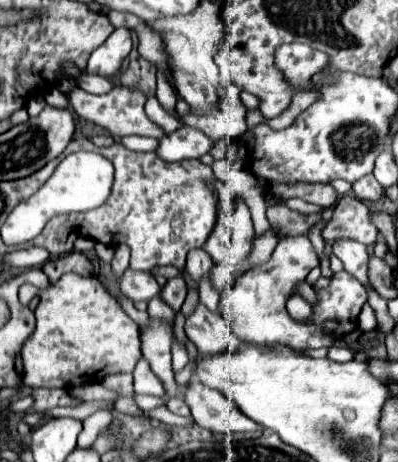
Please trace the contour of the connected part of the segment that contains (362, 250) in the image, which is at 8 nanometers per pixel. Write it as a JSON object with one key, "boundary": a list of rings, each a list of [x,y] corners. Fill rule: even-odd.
{"boundary":[[[337,240],[333,244],[333,254],[345,264],[345,270],[353,274],[365,288],[371,288],[367,272],[369,272],[369,252],[367,246],[353,240]]]}

